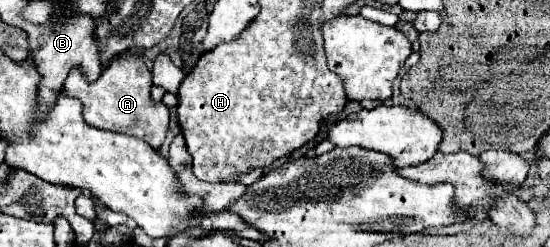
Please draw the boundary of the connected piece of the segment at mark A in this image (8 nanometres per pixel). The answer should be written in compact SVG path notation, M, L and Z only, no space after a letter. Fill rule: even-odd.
M130 54L130 56L118 56L104 64L104 70L96 82L90 82L82 70L74 68L70 70L64 90L68 96L74 96L82 100L84 104L84 120L92 128L120 132L128 136L142 138L148 142L154 150L160 150L170 122L168 108L158 102L154 104L150 100L150 70L146 68L142 56Z

